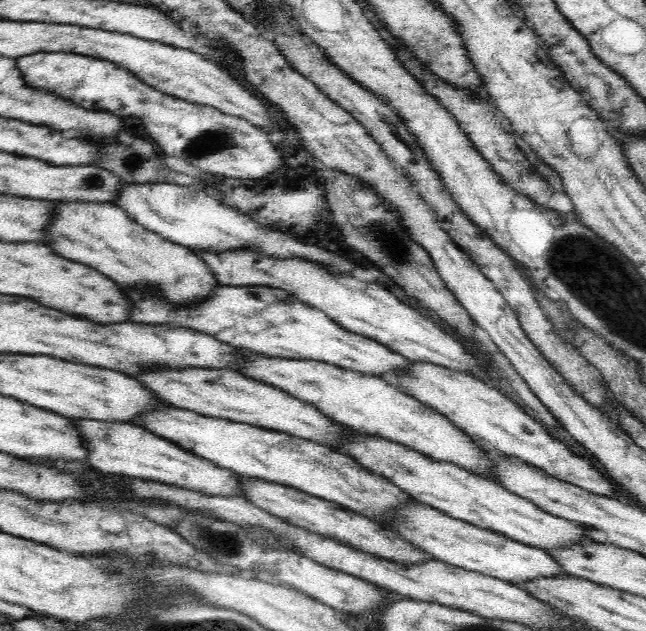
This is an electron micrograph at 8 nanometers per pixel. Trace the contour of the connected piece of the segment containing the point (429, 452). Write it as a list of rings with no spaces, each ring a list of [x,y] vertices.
[[[238,348],[242,355],[240,373],[247,377],[275,386],[294,398],[316,406],[327,417],[349,427],[360,435],[384,439],[408,449],[434,462],[446,462],[468,470],[484,481],[499,483],[494,473],[498,467],[494,454],[482,442],[464,433],[438,411],[418,399],[398,391],[378,376],[356,374],[323,362],[268,358],[249,350]]]

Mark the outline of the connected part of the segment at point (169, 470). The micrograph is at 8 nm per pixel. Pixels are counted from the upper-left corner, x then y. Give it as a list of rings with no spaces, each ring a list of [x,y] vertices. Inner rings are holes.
[[[84,419],[73,420],[73,422],[77,424],[77,428],[81,431],[83,440],[88,441],[90,452],[89,466],[92,469],[96,469],[106,475],[126,476],[128,479],[139,479],[180,490],[188,490],[210,498],[220,497],[247,500],[245,486],[243,486],[245,478],[242,475],[230,469],[222,468],[222,466],[209,462],[200,456],[196,457],[196,454],[180,449],[180,446],[177,446],[175,442],[161,438],[138,425],[93,422],[84,421]]]

